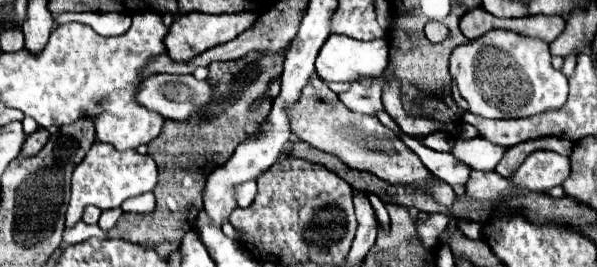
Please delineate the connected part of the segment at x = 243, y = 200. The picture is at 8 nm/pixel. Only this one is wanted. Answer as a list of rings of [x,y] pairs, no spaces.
[[[253,180],[243,182],[243,184],[237,184],[237,186],[233,188],[233,196],[235,196],[239,208],[251,206],[251,202],[255,200],[255,194],[257,194],[257,186],[255,186]]]

